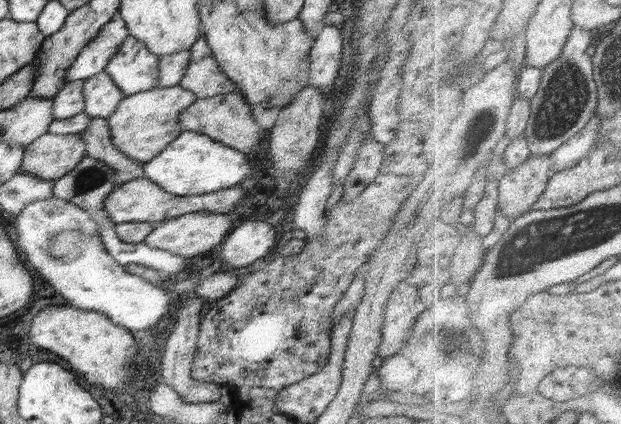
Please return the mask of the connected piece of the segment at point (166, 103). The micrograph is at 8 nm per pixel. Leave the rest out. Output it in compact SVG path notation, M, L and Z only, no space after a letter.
M181 86L155 87L131 96L124 96L113 116L106 119L112 143L122 154L135 161L141 163L150 161L183 132L179 126L179 114L185 108L189 108L195 100L197 100L196 96Z

